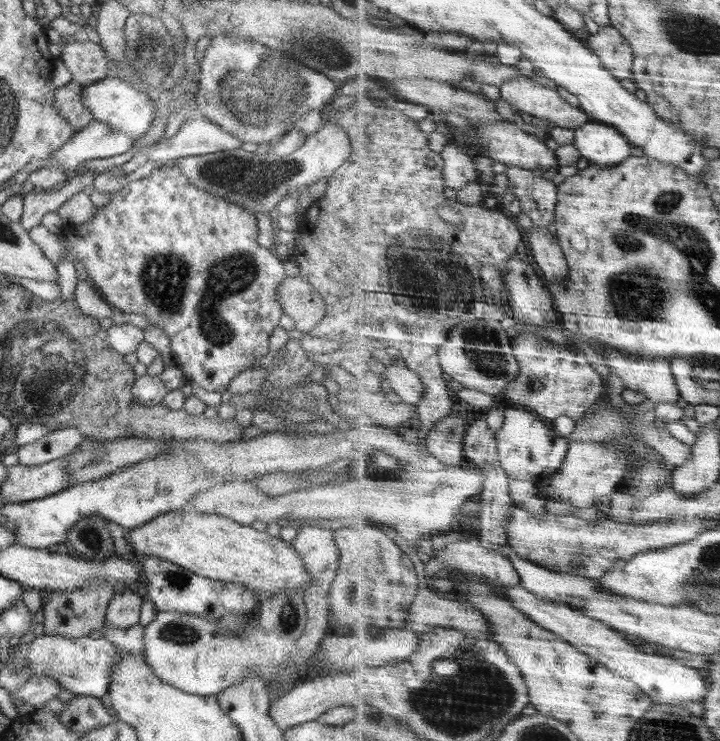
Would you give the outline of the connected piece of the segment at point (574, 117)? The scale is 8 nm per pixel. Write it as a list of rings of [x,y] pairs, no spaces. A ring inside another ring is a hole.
[[[520,75],[500,87],[501,96],[520,112],[546,119],[560,127],[577,129],[593,121],[591,113],[568,104],[555,88]]]

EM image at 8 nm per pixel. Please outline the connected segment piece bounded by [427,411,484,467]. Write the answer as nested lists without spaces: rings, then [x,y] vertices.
[[[471,412],[467,419],[450,415],[430,432],[427,440],[429,450],[436,458],[442,460],[450,467],[458,467],[467,463],[465,456],[465,440],[469,428],[474,424],[474,419],[484,417],[480,412]]]

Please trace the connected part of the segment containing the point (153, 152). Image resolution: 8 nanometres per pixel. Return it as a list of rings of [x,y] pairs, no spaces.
[[[193,113],[171,138],[161,138],[150,146],[142,147],[135,155],[146,154],[148,160],[158,160],[165,164],[175,158],[234,150],[241,148],[241,143],[241,140],[205,116]]]

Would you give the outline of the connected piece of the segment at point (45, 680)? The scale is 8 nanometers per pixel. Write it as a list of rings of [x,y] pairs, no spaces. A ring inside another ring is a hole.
[[[32,675],[20,688],[10,693],[16,707],[25,702],[38,708],[56,698],[63,689],[61,683],[52,676]]]

